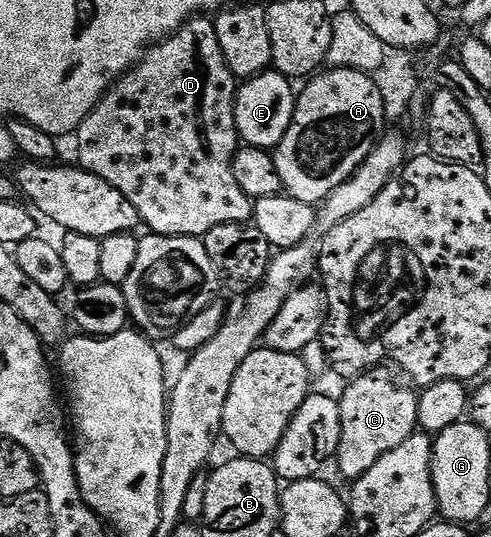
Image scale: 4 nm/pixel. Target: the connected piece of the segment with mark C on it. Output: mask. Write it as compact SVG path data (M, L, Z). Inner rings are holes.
M377 367L355 378L344 397L339 398L342 435L334 465L340 468L342 476L349 479L366 475L366 471L370 471L370 467L374 467L374 463L386 455L386 451L394 451L394 447L406 443L406 439L417 432L417 390L407 384L399 385L386 370L387 368Z

